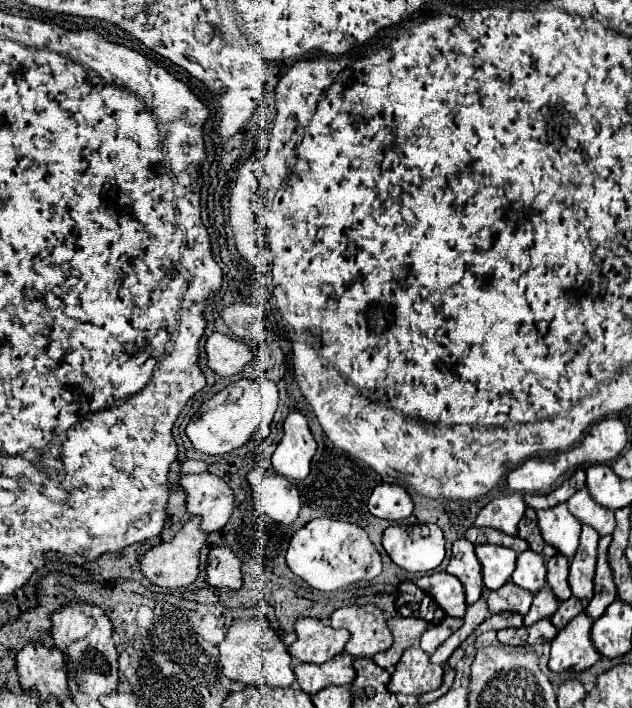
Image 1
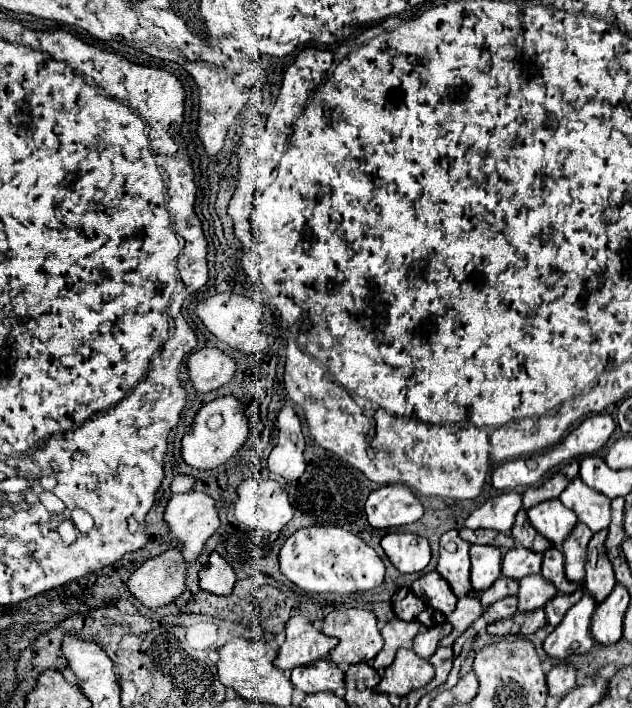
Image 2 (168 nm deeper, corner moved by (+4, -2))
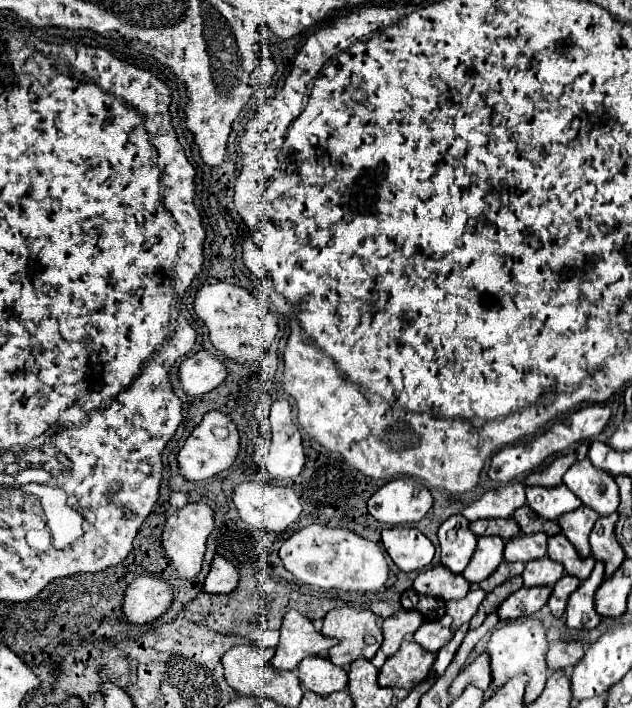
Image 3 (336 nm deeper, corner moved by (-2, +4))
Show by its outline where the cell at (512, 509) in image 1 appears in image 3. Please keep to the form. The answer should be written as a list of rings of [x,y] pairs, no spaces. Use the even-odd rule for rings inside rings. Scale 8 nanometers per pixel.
[[[518,482],[486,492],[480,500],[466,506],[462,514],[470,522],[482,518],[510,518],[524,504],[526,504],[526,486]]]

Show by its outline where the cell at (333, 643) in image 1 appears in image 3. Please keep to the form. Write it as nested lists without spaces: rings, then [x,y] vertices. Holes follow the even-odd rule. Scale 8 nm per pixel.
[[[290,610],[280,628],[280,644],[272,666],[278,670],[294,670],[302,658],[326,654],[334,644],[338,644],[336,638],[320,634],[304,614]]]

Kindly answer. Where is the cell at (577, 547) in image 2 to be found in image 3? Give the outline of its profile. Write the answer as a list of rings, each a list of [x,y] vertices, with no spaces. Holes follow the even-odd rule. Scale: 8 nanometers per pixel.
[[[580,506],[578,510],[564,514],[564,518],[558,520],[562,534],[572,542],[572,546],[576,548],[580,558],[586,558],[590,554],[588,536],[592,532],[596,520],[598,520],[598,514],[594,514],[594,510],[590,510],[588,506]]]

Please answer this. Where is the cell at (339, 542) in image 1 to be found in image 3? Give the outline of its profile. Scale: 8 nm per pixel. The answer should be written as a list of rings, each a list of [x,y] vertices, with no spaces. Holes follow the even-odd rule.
[[[306,526],[294,532],[280,548],[280,558],[300,582],[318,586],[322,590],[354,590],[368,592],[380,590],[388,580],[388,562],[378,544],[358,536],[352,530],[328,528],[328,526]]]

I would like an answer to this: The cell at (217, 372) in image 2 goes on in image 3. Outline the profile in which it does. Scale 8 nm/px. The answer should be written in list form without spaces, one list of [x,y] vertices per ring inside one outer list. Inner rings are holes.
[[[200,350],[180,364],[178,376],[186,394],[200,396],[220,386],[226,380],[228,370],[226,364],[220,362],[216,356]]]

